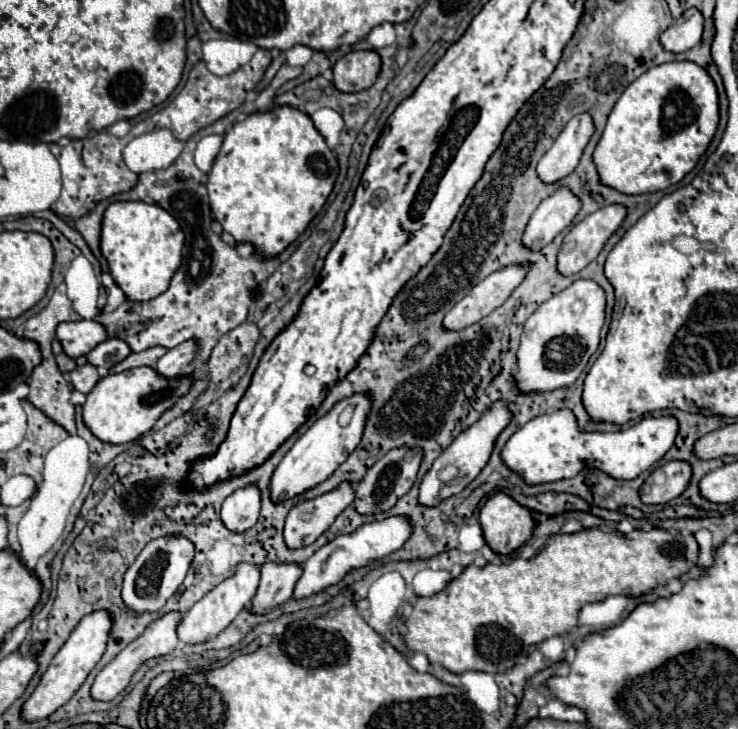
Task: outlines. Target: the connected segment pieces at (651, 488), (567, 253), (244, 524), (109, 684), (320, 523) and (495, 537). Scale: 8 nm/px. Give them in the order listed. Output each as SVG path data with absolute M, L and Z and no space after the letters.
M669 460L655 468L641 486L641 500L645 504L667 504L681 496L691 480L691 464L683 460Z
M619 204L603 206L575 224L559 250L559 272L569 276L583 270L603 250L605 242L627 218L627 208Z
M251 482L225 498L221 508L221 520L229 530L243 532L257 522L259 508L261 508L261 490L255 482Z
M167 612L161 618L157 618L155 622L151 622L151 626L147 626L147 630L135 640L131 642L125 650L121 650L115 660L111 660L95 678L95 684L91 688L91 696L95 700L113 700L119 692L123 692L131 680L131 676L135 674L135 670L149 660L151 656L161 656L161 654L169 654L177 648L179 638L175 634L175 626L179 626L179 622L183 622L183 612Z
M341 482L335 490L313 500L295 504L285 520L285 542L289 548L299 548L315 542L333 520L355 500L351 482Z
M495 492L481 508L481 528L483 528L483 534L485 534L485 540L487 544L499 552L499 554L511 554L513 550L517 550L521 544L525 544L531 534L533 534L533 516L531 516L531 510L517 504L511 496L507 496L505 492Z

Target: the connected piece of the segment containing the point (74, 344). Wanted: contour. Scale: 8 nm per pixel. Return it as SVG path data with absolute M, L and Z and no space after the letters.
M77 320L63 322L57 328L57 338L63 344L63 350L71 358L89 354L97 344L107 340L107 330L95 320Z

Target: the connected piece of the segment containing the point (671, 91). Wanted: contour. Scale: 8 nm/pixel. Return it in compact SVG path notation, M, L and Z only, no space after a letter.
M665 62L643 72L617 100L593 160L601 182L625 192L665 190L691 172L709 148L719 124L719 96L713 78L695 62Z

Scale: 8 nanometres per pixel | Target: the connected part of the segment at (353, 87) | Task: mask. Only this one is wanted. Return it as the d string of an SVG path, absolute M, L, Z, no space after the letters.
M353 50L333 66L333 84L341 92L359 92L369 88L381 70L381 58L375 50Z

